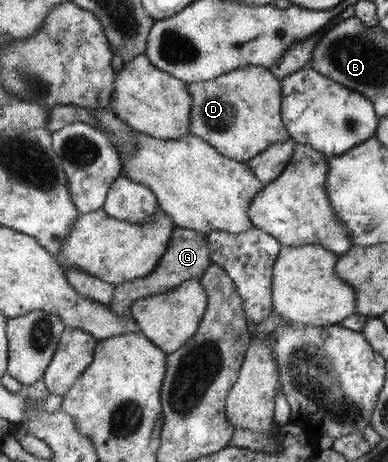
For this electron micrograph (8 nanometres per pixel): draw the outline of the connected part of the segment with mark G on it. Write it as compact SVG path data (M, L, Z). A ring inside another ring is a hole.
M176 226L166 254L162 256L158 268L150 275L147 275L147 277L117 285L115 287L113 301L111 301L109 308L119 320L123 320L125 324L130 324L132 322L130 310L136 302L147 297L168 293L189 279L201 279L210 266L210 263L209 243L207 243L205 235L201 232Z

